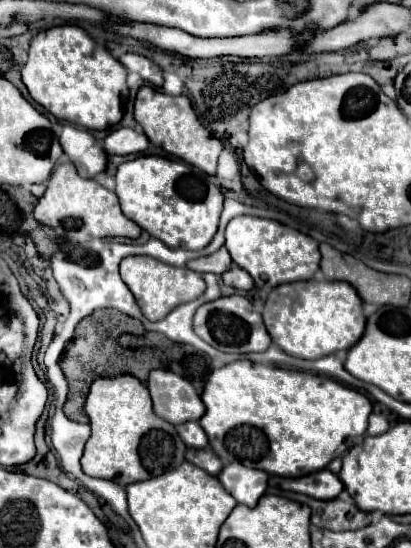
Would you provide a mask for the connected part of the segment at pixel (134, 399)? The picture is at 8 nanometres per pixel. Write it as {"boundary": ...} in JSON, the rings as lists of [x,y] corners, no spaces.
{"boundary":[[[122,374],[94,380],[84,410],[90,418],[92,436],[80,462],[88,476],[116,480],[126,486],[148,480],[158,472],[168,472],[184,462],[184,442],[172,424],[154,414],[148,388],[136,376]]]}

